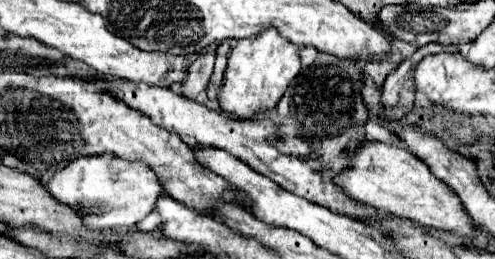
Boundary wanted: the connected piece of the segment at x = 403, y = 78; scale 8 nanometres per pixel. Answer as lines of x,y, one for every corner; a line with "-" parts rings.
430,42
422,48
418,48
410,58
406,58
396,70
392,70
382,86
382,104
386,108
394,108
398,104
398,110
386,110
384,118
386,120
400,120
414,106
415,92
413,88
412,76
414,66
426,58
428,54
440,54
440,52
462,52
464,46
460,44
438,44

